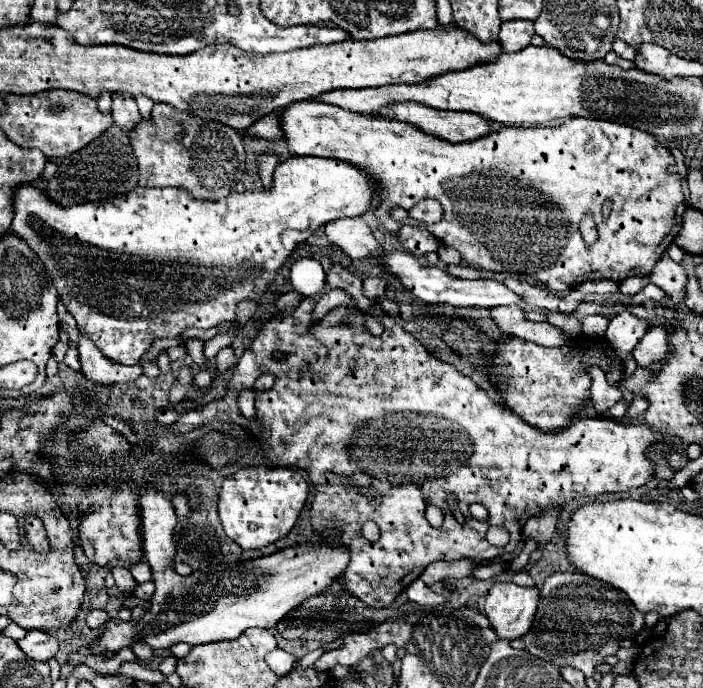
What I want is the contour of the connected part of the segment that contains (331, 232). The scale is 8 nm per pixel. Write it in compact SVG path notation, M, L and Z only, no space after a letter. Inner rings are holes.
M345 217L325 223L325 235L331 245L341 247L351 259L379 257L379 245L363 217Z

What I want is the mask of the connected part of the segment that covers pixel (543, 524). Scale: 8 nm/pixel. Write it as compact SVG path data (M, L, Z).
M549 507L543 517L531 517L523 527L523 543L533 539L537 543L537 549L543 549L555 533L559 513L561 507Z

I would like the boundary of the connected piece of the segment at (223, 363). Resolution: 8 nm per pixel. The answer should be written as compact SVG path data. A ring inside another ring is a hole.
M225 347L225 349L219 351L219 355L217 355L217 369L219 369L221 375L225 375L227 369L231 369L233 359L235 359L235 357L233 357L233 349L231 349L231 347Z

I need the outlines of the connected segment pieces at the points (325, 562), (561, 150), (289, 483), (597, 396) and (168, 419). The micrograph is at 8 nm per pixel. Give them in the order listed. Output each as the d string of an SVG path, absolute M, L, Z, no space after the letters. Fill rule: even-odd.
M151 483L143 485L141 513L143 549L155 583L151 611L147 611L145 619L139 623L111 619L105 625L103 637L91 645L91 649L99 655L107 649L119 651L121 647L131 647L135 637L143 639L153 649L169 649L171 645L181 641L189 645L203 645L223 639L237 639L249 627L271 629L301 601L319 595L319 591L329 587L349 563L347 547L333 549L327 543L309 543L283 549L269 557L217 565L195 571L191 577L181 577L173 567L173 529L177 525L175 509L163 495L163 491Z
M299 101L283 109L283 139L291 155L335 157L351 161L373 175L379 181L379 197L383 199L377 209L377 219L385 229L399 231L403 225L425 225L411 217L405 223L395 221L391 209L401 207L409 211L421 199L437 199L443 205L443 219L425 227L443 245L455 247L465 263L481 271L527 275L553 293L565 293L589 279L621 283L633 275L649 275L679 233L687 207L681 193L681 177L667 173L667 169L675 165L671 151L645 131L601 119L573 117L557 127L505 127L483 139L449 143L407 123L355 115L353 111L319 101ZM605 201L613 203L609 217L601 213ZM585 213L595 217L599 233L591 247L583 243L579 233L579 223Z
M245 467L221 487L219 517L225 533L243 549L261 549L283 539L295 525L309 495L299 471L287 467Z
M589 367L589 375L593 379L591 385L591 399L593 399L593 407L597 409L597 413L605 413L609 411L617 401L623 399L623 393L619 387L611 387L605 379L605 373L599 371L599 367Z
M169 407L166 409L162 409L156 415L156 421L159 425L168 426L173 424L179 418L177 412L174 408Z

